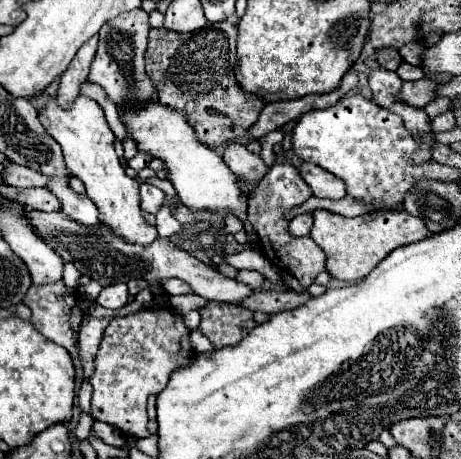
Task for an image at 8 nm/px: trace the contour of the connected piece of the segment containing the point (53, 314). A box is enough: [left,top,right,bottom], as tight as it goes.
[22,281,84,357]

